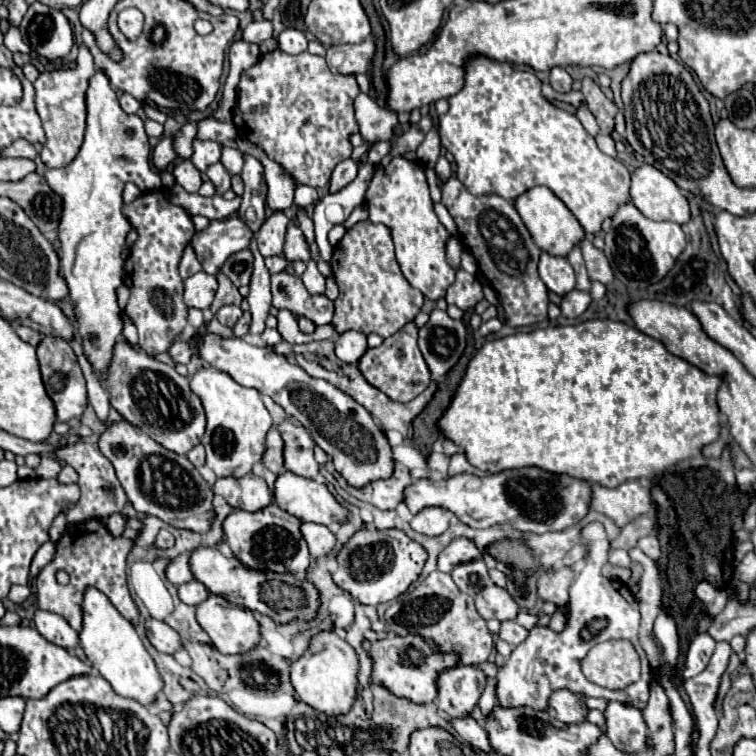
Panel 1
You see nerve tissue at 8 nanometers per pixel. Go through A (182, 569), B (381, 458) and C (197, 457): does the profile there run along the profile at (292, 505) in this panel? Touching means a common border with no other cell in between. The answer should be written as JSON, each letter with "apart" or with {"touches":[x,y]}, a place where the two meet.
{"A":"apart","B":"apart","C":"apart"}

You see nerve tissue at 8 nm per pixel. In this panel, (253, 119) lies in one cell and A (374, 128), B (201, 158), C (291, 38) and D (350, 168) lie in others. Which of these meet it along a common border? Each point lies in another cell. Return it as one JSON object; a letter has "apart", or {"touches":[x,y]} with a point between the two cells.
{"A":{"touches":[354,113]},"B":"apart","C":{"touches":[291,54]},"D":{"touches":[333,169]}}

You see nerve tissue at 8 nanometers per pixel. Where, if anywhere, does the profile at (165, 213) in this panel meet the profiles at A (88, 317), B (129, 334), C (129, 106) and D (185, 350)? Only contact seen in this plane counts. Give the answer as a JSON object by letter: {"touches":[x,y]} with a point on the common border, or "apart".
{"A":{"touches":[125,217]},"B":{"touches":[134,325]},"C":"apart","D":{"touches":[171,342]}}

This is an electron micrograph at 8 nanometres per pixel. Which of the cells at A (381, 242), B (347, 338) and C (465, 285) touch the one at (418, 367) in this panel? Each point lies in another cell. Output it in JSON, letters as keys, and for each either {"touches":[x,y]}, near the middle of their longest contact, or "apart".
{"A":{"touches":[399,329]},"B":{"touches":[361,355]},"C":"apart"}

